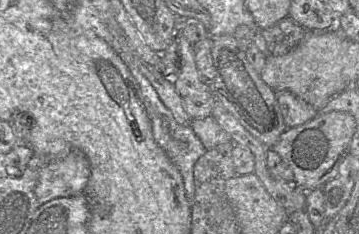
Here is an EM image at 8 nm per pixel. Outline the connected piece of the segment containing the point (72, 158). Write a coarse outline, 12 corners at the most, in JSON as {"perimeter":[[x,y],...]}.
{"perimeter":[[81,150],[48,162],[35,154],[39,205],[83,193],[90,177]]}

